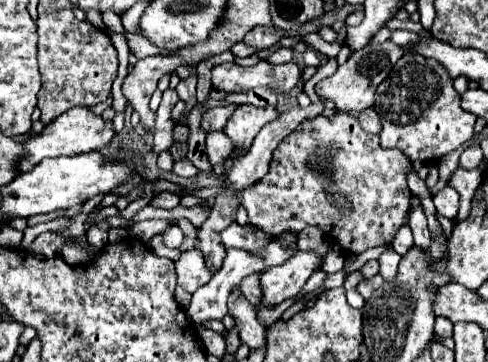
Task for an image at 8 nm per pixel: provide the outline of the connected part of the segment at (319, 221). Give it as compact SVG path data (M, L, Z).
M335 112L331 118L317 116L313 120L305 120L275 148L269 172L259 182L253 182L243 190L231 190L231 186L227 186L227 192L239 198L247 210L249 222L267 234L281 234L285 230L301 232L305 226L315 224L335 238L335 228L339 228L337 240L341 246L347 252L351 250L351 254L361 254L367 248L391 242L395 232L405 224L411 198L407 170L413 170L413 164L401 150L381 148L379 136L367 134L353 114Z

